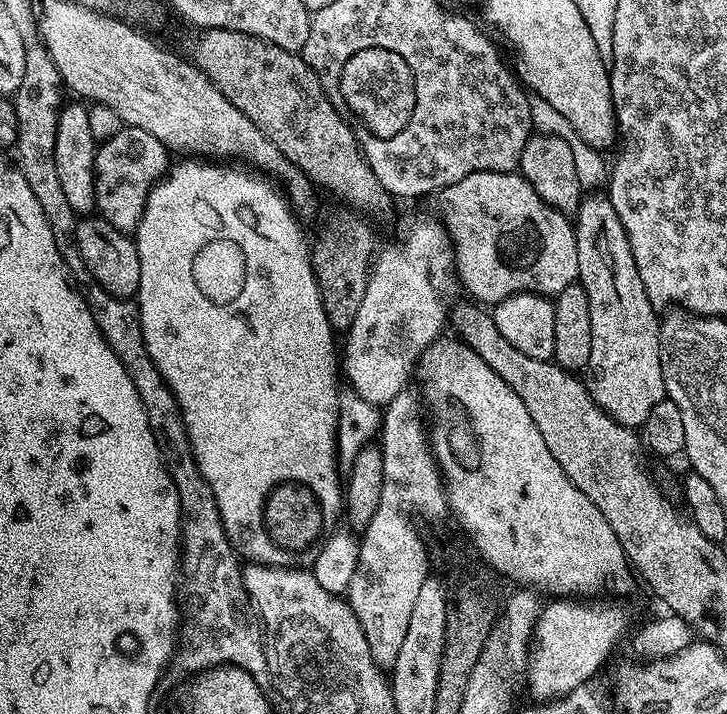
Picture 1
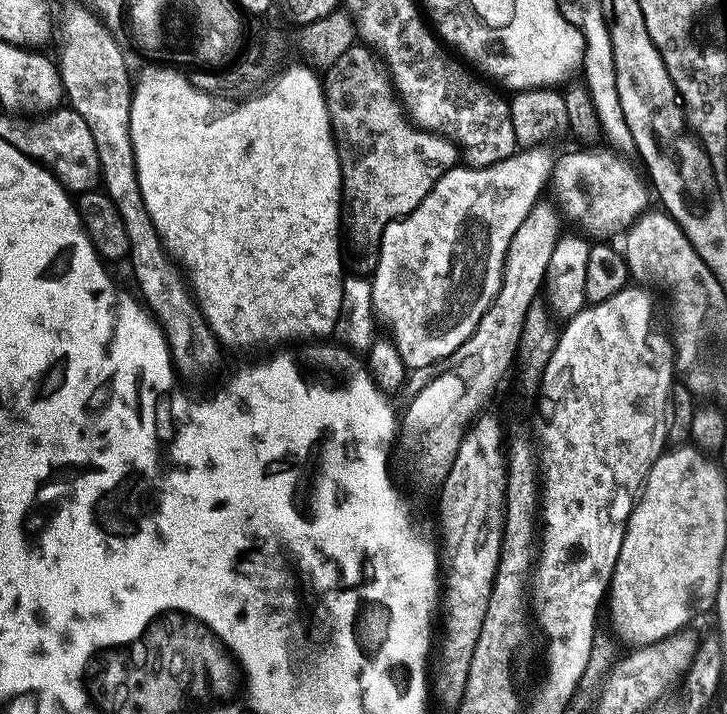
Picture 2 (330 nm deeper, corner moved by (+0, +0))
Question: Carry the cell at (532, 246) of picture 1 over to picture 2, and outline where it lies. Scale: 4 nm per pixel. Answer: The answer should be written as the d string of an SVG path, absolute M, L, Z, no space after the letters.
M564 152L555 157L550 173L550 188L552 184L559 215L577 224L585 237L596 242L612 238L608 236L614 235L618 228L627 229L649 207L650 192L645 181L639 175L636 177L627 168L629 165L616 156L610 152Z

